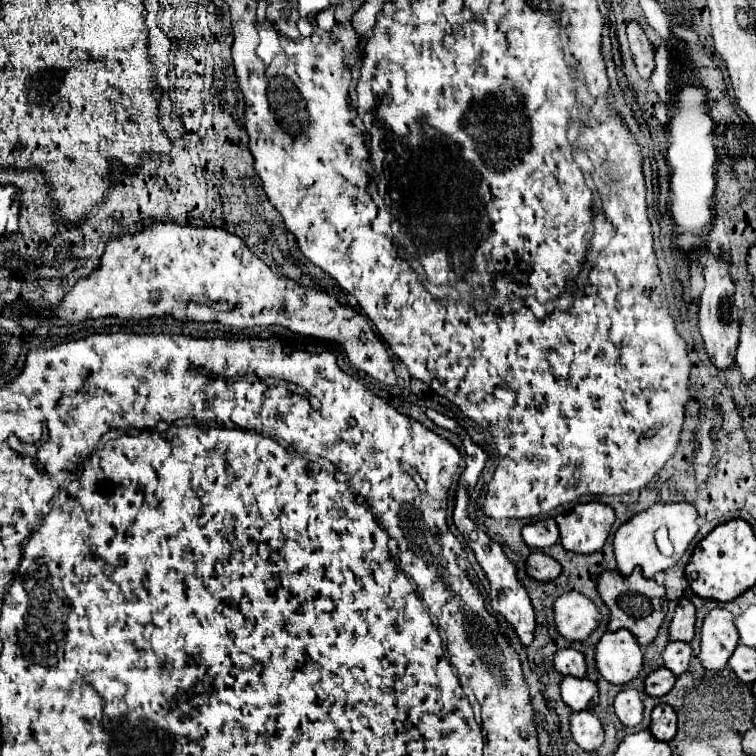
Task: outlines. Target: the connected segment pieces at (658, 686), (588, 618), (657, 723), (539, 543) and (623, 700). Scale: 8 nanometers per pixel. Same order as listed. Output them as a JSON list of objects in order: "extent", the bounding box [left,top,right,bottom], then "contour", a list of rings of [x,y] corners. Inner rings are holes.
[{"extent":[646,667,676,697],"contour":[[[660,667],[656,671],[652,671],[646,677],[646,693],[652,697],[664,697],[676,683],[676,675],[670,673],[666,667]]]},{"extent":[554,591,602,641],"contour":[[[570,591],[556,599],[554,621],[558,633],[566,639],[584,641],[600,625],[602,613],[592,599],[578,591]]]},{"extent":[650,703,678,741],"contour":[[[660,703],[658,707],[654,707],[652,723],[650,723],[650,733],[656,739],[672,741],[676,729],[678,729],[678,715],[676,715],[674,707],[668,705],[668,703]]]},{"extent":[522,517,560,549],"contour":[[[548,517],[544,521],[536,521],[536,523],[526,525],[522,529],[522,537],[528,547],[544,549],[544,547],[552,547],[554,543],[558,543],[560,531],[558,531],[558,525],[554,523],[554,519]]]},{"extent":[614,687,644,727],"contour":[[[632,687],[620,691],[614,699],[614,711],[626,727],[636,727],[644,715],[644,703],[640,693]]]}]

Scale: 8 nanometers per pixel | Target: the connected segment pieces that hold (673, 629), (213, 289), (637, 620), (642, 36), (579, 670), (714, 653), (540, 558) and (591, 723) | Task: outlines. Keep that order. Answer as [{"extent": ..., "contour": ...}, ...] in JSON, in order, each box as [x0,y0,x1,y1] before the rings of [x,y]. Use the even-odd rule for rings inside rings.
[{"extent":[670,597,696,641],"contour":[[[684,597],[680,599],[674,619],[670,623],[670,641],[692,641],[694,625],[696,625],[696,607],[688,597]]]},{"extent":[44,223,396,385],"contour":[[[154,223],[152,227],[136,233],[136,235],[124,235],[120,239],[112,239],[106,245],[106,251],[100,259],[100,267],[86,279],[80,279],[70,293],[64,295],[64,301],[44,311],[46,315],[52,315],[58,319],[60,325],[66,323],[78,323],[84,319],[98,319],[106,315],[116,315],[122,319],[142,319],[142,317],[162,317],[162,315],[174,315],[176,319],[192,319],[198,323],[218,321],[222,325],[232,327],[256,327],[256,325],[282,325],[294,333],[300,335],[314,335],[318,339],[326,339],[332,343],[344,345],[344,351],[348,353],[348,359],[368,373],[370,377],[394,385],[396,375],[392,369],[392,361],[388,357],[388,351],[380,339],[378,333],[374,333],[370,321],[356,313],[348,305],[340,305],[334,297],[300,287],[288,277],[274,275],[268,265],[264,265],[256,255],[250,253],[246,243],[222,229],[222,227],[180,227],[176,223]]]},{"extent":[598,567,668,645],"contour":[[[636,567],[628,577],[622,577],[618,571],[604,571],[604,575],[598,579],[598,591],[604,603],[610,607],[610,631],[628,629],[636,635],[640,645],[650,645],[656,639],[656,633],[668,613],[664,585],[658,585],[654,579],[646,579],[642,575],[642,569]]]},{"extent":[628,21,654,79],"contour":[[[636,21],[628,23],[628,41],[630,41],[630,51],[638,67],[638,73],[644,79],[650,77],[654,69],[654,45],[648,41],[644,29]]]},{"extent":[554,649,586,677],"contour":[[[562,649],[554,655],[554,667],[562,675],[574,675],[574,677],[586,677],[586,659],[576,649]]]},{"extent":[698,607,738,669],"contour":[[[724,607],[712,609],[702,625],[702,651],[698,659],[706,669],[722,669],[728,665],[736,645],[738,629],[734,625],[734,615]]]},{"extent":[528,551,562,581],"contour":[[[532,551],[528,557],[528,575],[538,581],[554,581],[562,573],[562,565],[558,565],[550,555],[542,551]]]},{"extent":[570,711,604,751],"contour":[[[574,711],[570,715],[570,731],[584,751],[596,751],[604,743],[602,721],[592,711]]]}]

